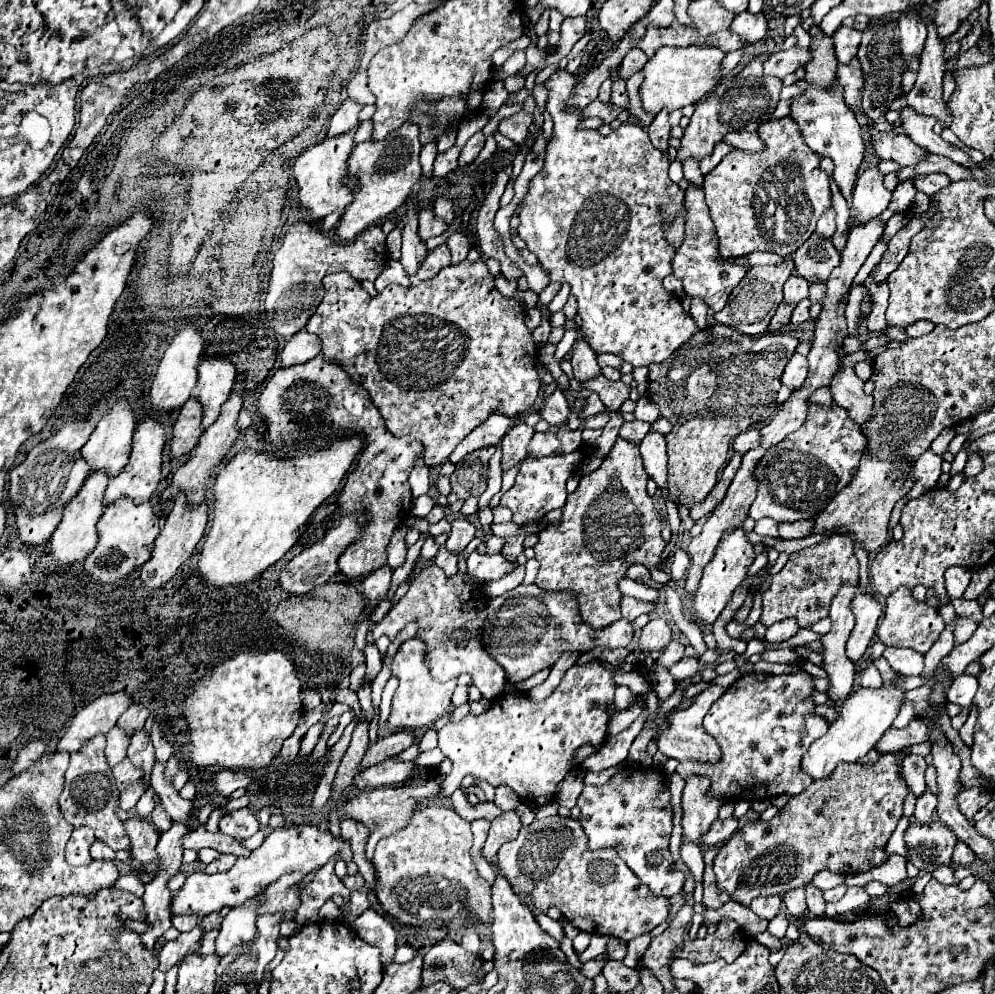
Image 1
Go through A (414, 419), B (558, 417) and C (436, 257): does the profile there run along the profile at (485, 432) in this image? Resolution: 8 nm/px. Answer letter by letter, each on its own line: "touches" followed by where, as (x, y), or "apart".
A: touches (478, 425)
B: apart
C: apart

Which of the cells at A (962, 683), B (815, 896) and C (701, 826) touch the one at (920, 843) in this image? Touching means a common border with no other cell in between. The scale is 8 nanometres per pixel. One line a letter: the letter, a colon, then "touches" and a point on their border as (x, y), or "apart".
A: apart
B: apart
C: apart

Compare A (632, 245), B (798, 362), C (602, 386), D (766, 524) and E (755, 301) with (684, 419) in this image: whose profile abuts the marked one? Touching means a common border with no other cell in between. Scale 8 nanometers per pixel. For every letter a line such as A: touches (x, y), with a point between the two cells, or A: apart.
A: touches (674, 351)
B: touches (783, 369)
C: apart
D: apart
E: touches (737, 330)

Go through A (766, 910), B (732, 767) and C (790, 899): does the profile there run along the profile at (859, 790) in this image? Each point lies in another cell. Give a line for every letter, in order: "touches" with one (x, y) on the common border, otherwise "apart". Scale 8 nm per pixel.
A: touches (765, 896)
B: touches (803, 790)
C: touches (792, 889)

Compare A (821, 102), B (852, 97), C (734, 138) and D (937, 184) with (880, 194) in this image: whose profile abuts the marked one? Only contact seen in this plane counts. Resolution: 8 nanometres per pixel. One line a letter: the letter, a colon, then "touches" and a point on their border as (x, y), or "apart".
A: touches (852, 190)
B: apart
C: apart
D: apart

